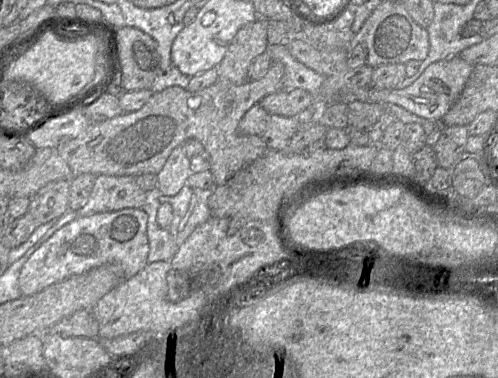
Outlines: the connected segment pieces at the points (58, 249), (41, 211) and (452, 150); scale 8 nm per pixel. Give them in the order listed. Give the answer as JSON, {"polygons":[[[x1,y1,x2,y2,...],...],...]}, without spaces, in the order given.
{"polygons":[[[141,208,77,217,56,231,23,264,18,278,21,295,37,294,55,283,107,262,120,262,125,280,131,278,148,264,147,218]],[[67,180,53,181,30,197,28,213,37,224,57,220,69,209,69,186]],[[446,126,433,147,438,166,449,169,464,153,468,137,467,126]]]}

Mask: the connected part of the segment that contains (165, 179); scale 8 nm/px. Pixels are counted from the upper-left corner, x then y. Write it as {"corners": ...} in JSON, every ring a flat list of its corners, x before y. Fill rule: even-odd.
{"corners":[[177,146,157,174,156,192,165,196,176,195,191,174,190,159,185,154,184,147]]}

